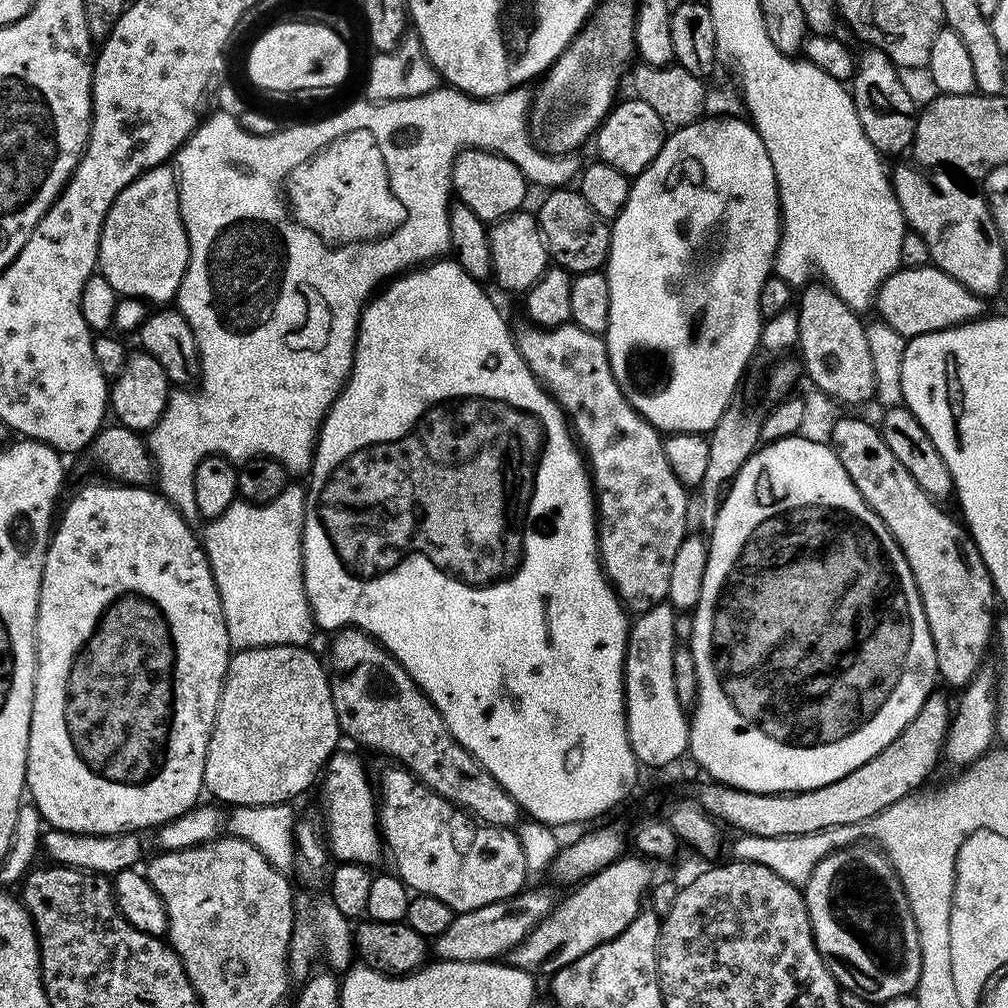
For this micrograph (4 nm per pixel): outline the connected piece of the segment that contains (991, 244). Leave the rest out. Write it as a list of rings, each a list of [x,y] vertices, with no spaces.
[[[911,163],[908,164],[900,164],[890,172],[892,189],[896,191],[905,225],[911,231],[922,234],[928,259],[935,267],[962,282],[962,286],[975,296],[989,298],[994,295],[1004,280],[1006,250],[988,209],[987,199],[979,191],[976,193],[963,188],[960,185],[963,183],[947,171],[917,170]]]

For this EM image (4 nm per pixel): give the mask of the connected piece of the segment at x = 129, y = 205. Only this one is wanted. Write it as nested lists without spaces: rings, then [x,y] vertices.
[[[161,166],[146,170],[110,206],[100,235],[99,275],[114,286],[120,296],[137,296],[152,306],[164,306],[175,301],[176,291],[188,269],[188,235],[180,213],[180,189],[176,173],[171,167]]]

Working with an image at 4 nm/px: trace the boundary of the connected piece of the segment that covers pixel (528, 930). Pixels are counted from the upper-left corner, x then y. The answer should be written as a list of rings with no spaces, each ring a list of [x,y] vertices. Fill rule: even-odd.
[[[525,890],[502,902],[490,902],[490,906],[478,906],[478,910],[453,915],[450,926],[434,938],[435,955],[454,962],[499,961],[519,946],[535,930],[538,922],[546,919],[553,907],[554,899],[550,893]]]

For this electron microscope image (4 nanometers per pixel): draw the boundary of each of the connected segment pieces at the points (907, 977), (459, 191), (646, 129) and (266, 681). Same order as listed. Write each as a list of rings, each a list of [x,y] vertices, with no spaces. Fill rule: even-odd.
[[[868,842],[848,844],[826,854],[814,866],[810,878],[802,885],[806,910],[810,914],[816,949],[832,972],[836,983],[873,1006],[882,1006],[890,998],[911,996],[920,987],[922,950],[914,914],[908,905],[902,882],[894,866],[879,848]]]
[[[466,148],[456,156],[452,163],[452,188],[459,203],[469,206],[487,224],[519,211],[530,191],[528,181],[514,162],[481,148]]]
[[[635,98],[621,99],[596,129],[594,145],[599,163],[614,166],[614,170],[622,170],[629,178],[635,178],[648,169],[650,162],[658,158],[666,139],[666,126],[656,111]]]
[[[283,644],[282,646],[270,646],[269,648],[241,648],[233,651],[228,661],[228,672],[224,675],[224,689],[218,702],[216,721],[210,734],[206,766],[204,767],[204,786],[207,795],[217,796],[217,798],[212,798],[219,801],[221,805],[266,806],[267,804],[283,804],[291,801],[293,799],[291,796],[300,796],[315,780],[317,783],[322,769],[328,763],[328,759],[337,751],[338,745],[336,743],[342,740],[342,733],[338,722],[338,714],[334,710],[332,682],[321,657],[319,660],[310,649],[311,647],[299,644]]]

